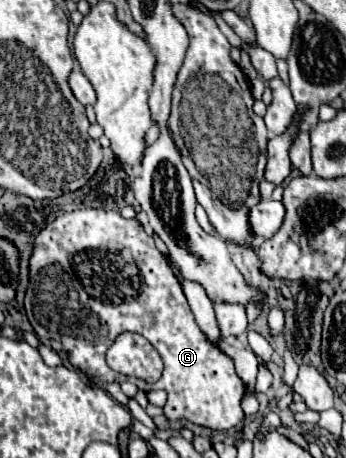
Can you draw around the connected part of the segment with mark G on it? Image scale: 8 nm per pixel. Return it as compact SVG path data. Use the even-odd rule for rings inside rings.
M78 209L56 217L36 237L34 255L30 259L28 299L38 303L36 313L40 317L40 323L58 329L62 337L60 341L64 345L64 351L68 353L70 363L84 375L100 381L122 383L122 375L108 367L106 351L110 345L114 345L114 339L120 333L134 331L146 337L164 361L160 381L152 385L136 381L136 385L144 391L164 389L168 393L168 401L164 405L164 415L168 421L186 419L212 431L232 431L244 423L246 415L240 403L246 393L246 387L236 375L234 361L214 343L210 343L206 335L202 335L168 257L164 257L156 249L154 239L146 235L138 219L124 219L120 213L104 209Z

